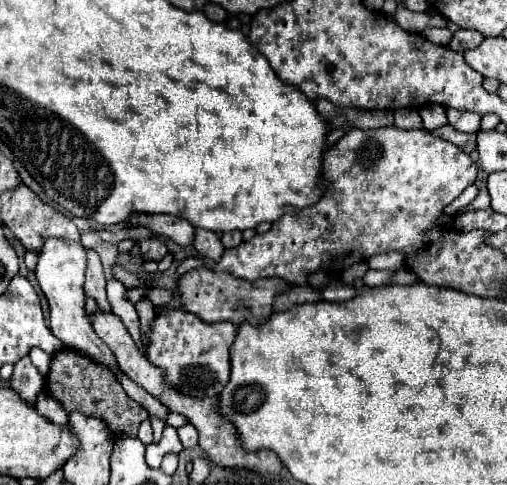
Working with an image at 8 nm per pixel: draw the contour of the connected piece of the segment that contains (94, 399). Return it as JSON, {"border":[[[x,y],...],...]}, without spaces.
{"border":[[[58,350],[52,356],[50,370],[46,374],[46,390],[52,394],[54,400],[58,400],[64,406],[68,414],[78,410],[78,412],[90,412],[90,416],[102,416],[112,436],[126,434],[130,438],[136,438],[140,422],[148,420],[148,412],[136,400],[126,396],[124,388],[114,380],[108,368],[100,366],[88,356],[80,356],[74,350]]]}

